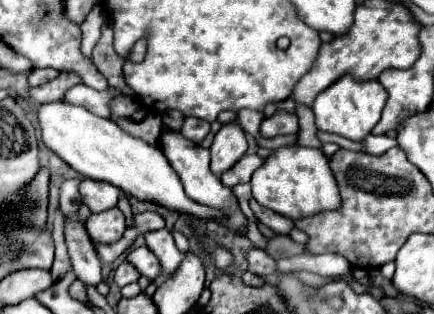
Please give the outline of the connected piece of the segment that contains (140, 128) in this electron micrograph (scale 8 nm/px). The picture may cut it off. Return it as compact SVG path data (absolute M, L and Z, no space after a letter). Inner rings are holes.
M158 113L156 115L148 115L140 123L134 123L134 121L128 121L128 119L116 119L116 123L124 131L128 131L130 135L140 137L150 145L158 145L158 137L160 137L160 131L162 131L162 117Z

